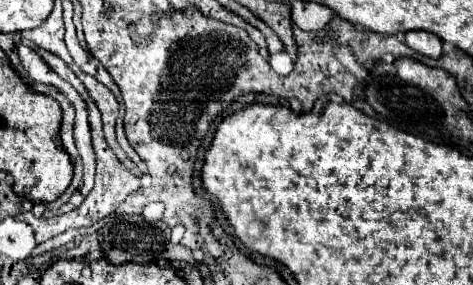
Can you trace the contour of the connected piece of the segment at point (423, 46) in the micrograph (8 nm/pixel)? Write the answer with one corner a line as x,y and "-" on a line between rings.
409,31
405,35
405,41
417,53
423,53
423,55
433,57
433,59
439,59
441,57
443,41
439,41
437,35
431,35
431,33
425,33
425,31

